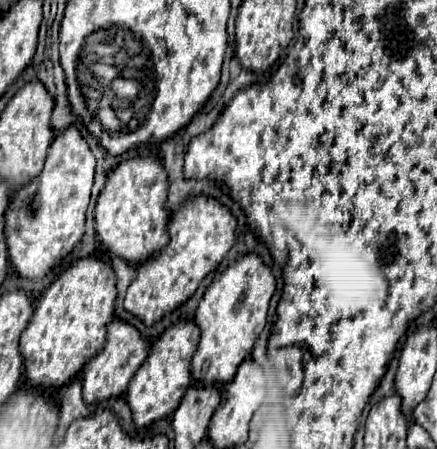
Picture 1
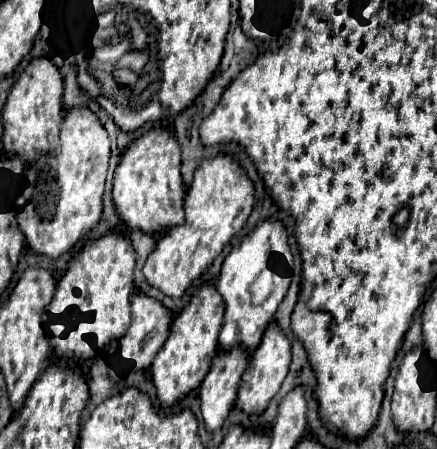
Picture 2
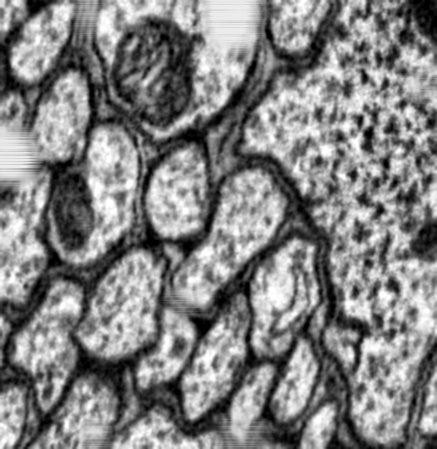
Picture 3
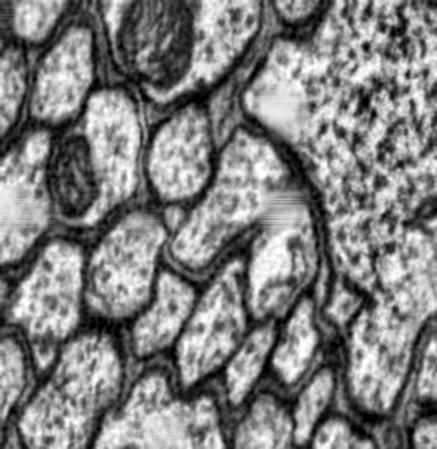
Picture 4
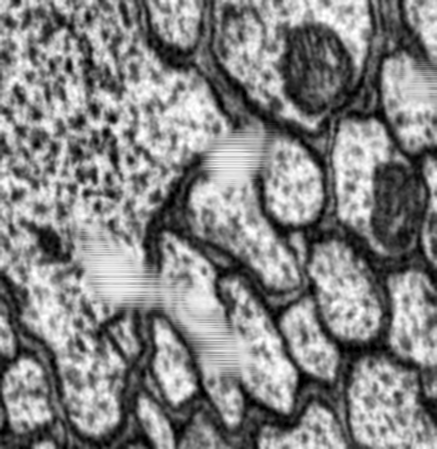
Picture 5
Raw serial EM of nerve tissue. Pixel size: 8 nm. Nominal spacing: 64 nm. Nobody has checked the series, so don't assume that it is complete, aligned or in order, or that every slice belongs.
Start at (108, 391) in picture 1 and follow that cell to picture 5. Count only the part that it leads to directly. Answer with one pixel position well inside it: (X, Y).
(317, 358)

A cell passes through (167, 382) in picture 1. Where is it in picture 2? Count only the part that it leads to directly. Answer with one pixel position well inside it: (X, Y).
(180, 368)

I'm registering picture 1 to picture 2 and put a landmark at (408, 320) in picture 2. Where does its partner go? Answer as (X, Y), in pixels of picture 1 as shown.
(385, 356)

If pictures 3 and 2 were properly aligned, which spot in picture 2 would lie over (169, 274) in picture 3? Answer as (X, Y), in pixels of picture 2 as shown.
(140, 257)

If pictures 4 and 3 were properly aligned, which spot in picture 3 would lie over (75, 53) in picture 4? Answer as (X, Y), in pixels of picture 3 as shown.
(71, 87)

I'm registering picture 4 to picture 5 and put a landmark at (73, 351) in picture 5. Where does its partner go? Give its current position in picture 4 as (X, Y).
(398, 321)

